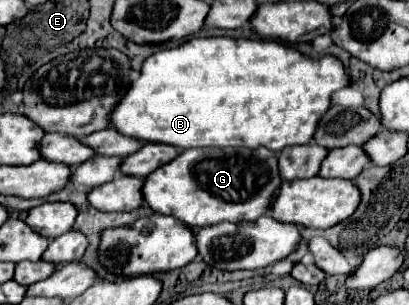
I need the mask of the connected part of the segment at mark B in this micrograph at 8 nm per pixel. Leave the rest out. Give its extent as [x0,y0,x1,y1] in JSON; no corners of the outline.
[110,37,352,151]

